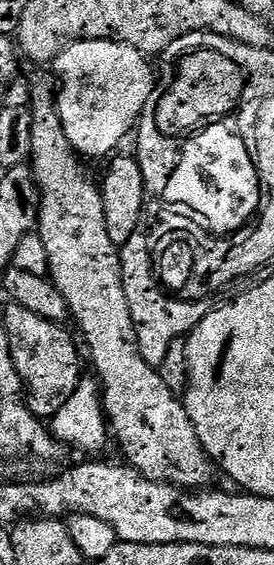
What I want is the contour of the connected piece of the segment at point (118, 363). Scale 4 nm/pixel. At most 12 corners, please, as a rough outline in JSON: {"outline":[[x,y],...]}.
{"outline":[[31,85],[48,276],[103,386],[124,460],[213,477],[184,400],[139,351],[98,182]]}

